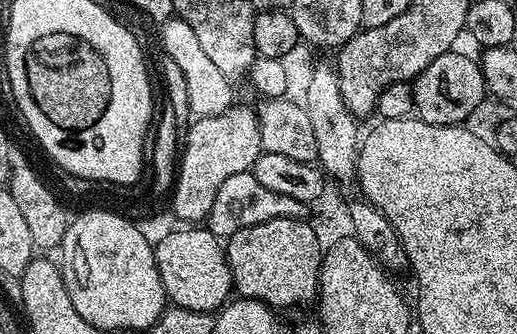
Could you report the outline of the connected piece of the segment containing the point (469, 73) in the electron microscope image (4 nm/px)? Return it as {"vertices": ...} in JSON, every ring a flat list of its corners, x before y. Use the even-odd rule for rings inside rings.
{"vertices":[[452,51,437,55,425,71,421,71,411,85,415,100,415,113,419,120,434,125,457,125,466,122,467,116,482,103,487,93,487,84,483,82,483,70,480,62,463,53]]}

